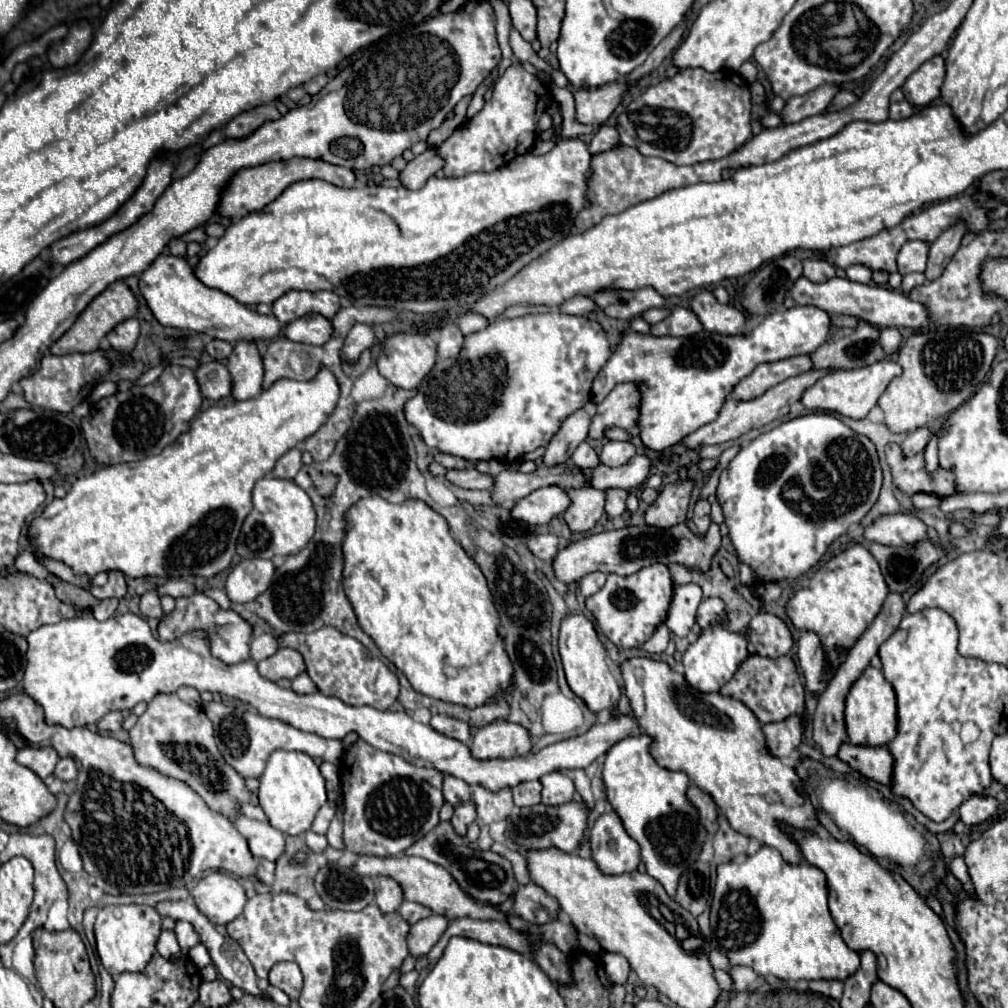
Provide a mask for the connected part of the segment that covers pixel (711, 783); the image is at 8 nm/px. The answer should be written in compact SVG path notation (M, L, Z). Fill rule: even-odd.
M631 657L631 659L625 659L619 669L621 669L621 681L623 681L623 687L625 687L625 695L627 695L629 703L631 703L631 709L633 709L633 717L635 717L635 721L639 723L639 727L651 737L651 749L649 749L649 751L651 751L653 759L655 759L661 767L665 767L665 769L669 769L669 771L683 771L683 773L687 773L689 779L691 779L691 783L695 783L699 789L703 789L707 795L711 795L711 799L715 801L715 805L717 805L719 811L727 817L729 825L731 825L735 831L747 833L747 837L755 837L755 839L759 839L763 845L769 845L769 847L777 849L777 851L783 855L785 861L789 861L789 863L799 863L799 861L801 861L799 847L791 841L791 837L787 837L787 835L779 829L779 823L787 823L787 825L791 825L791 827L795 827L795 829L811 829L811 831L813 831L813 825L817 825L819 821L817 821L817 815L815 815L813 805L807 801L807 797L803 797L803 795L797 791L799 785L801 785L801 781L799 781L795 769L783 765L777 757L771 757L771 755L763 749L761 725L759 725L757 717L751 713L751 709L747 709L741 701L737 701L737 699L733 699L733 697L721 695L719 691L717 691L717 693L701 693L701 691L693 689L691 685L687 685L685 677L683 677L681 673L673 671L665 661L655 661L655 659L651 659L651 657Z

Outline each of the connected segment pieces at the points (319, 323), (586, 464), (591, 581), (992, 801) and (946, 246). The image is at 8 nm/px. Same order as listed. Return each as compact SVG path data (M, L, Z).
M309 313L305 317L299 317L285 327L285 337L297 343L309 343L309 345L323 345L327 337L331 337L331 323L325 317L319 317L317 313Z
M581 443L581 445L573 451L571 461L573 461L577 467L581 467L581 469L593 469L593 467L599 465L599 457L597 457L597 453L589 447L589 443Z
M601 571L587 573L587 575L579 581L579 589L581 589L581 593L583 593L585 597L589 597L589 595L597 593L597 591L605 585L605 579L607 579L607 575L601 573Z
M973 795L969 797L961 807L959 815L965 825L979 825L985 819L989 819L997 811L997 799L995 797L985 797L985 795Z
M959 223L951 229L947 229L945 233L941 233L941 237L931 245L929 259L927 259L927 269L925 269L927 281L935 281L935 279L941 277L943 269L947 267L947 263L951 261L951 257L959 249L959 243L961 243L963 235L965 235L965 225Z

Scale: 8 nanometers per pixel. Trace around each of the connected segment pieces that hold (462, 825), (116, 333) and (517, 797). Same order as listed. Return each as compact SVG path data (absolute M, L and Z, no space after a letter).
M467 801L467 803L459 803L459 805L455 807L455 813L453 813L453 817L451 817L451 823L453 823L453 827L455 827L455 831L457 831L459 835L465 835L467 825L473 823L475 817L477 817L477 813L475 813L475 803L473 803L473 801Z
M135 317L119 323L109 335L107 341L111 345L111 349L121 351L121 353L131 353L131 349L135 347L139 339L139 321Z
M523 781L513 789L513 801L517 807L531 807L541 803L541 783L539 781Z

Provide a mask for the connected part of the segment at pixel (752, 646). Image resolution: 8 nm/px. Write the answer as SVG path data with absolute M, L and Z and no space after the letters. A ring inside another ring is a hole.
M757 613L745 627L745 633L749 637L747 649L751 655L777 659L787 655L793 647L787 625L771 613Z

